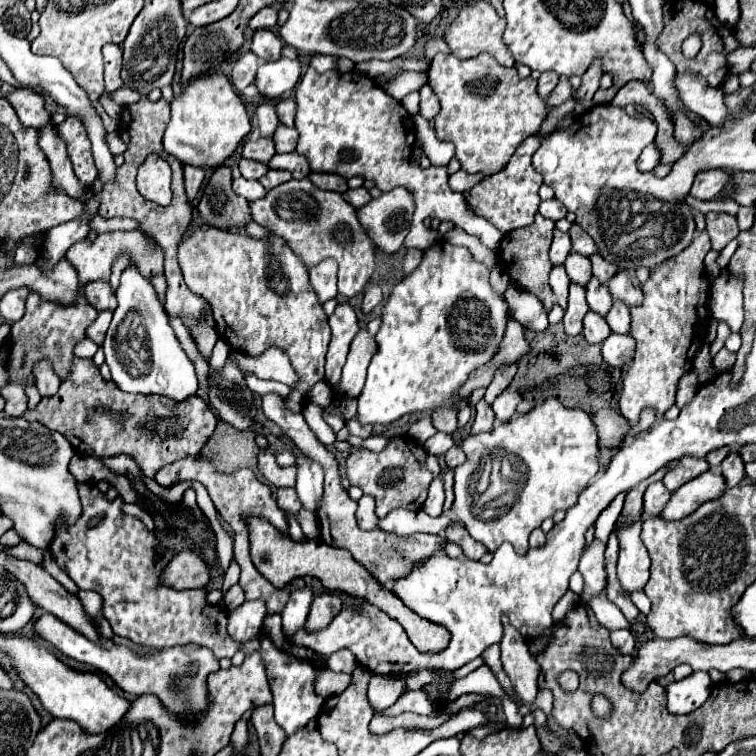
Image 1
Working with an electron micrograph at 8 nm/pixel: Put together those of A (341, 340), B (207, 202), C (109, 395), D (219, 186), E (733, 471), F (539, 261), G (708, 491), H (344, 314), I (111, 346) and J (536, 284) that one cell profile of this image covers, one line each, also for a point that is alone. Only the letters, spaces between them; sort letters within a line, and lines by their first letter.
A H
B D
C
E
F J
G
I

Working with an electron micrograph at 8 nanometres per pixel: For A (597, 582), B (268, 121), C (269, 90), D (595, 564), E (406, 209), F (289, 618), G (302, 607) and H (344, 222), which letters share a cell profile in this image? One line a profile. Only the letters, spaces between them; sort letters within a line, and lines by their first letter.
A D
B
C
E
F G
H

